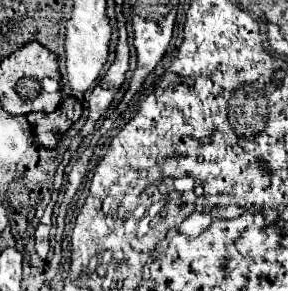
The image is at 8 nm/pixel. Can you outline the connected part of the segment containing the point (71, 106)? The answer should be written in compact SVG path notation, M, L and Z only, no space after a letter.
M67 97L53 113L29 113L27 121L35 131L35 141L45 149L55 149L59 145L59 139L81 117L81 111L81 103L73 97Z

